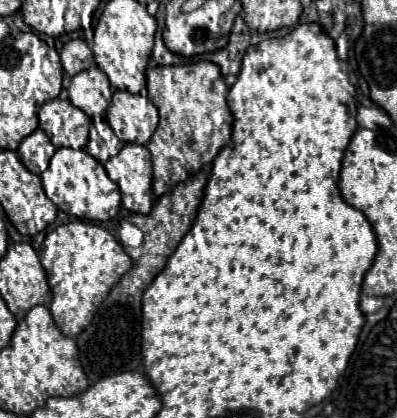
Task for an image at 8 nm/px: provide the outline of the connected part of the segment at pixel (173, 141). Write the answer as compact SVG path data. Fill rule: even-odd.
M211 62L149 68L147 90L149 100L159 110L159 126L147 144L153 156L153 192L159 198L191 174L209 170L215 156L231 146L233 116L227 106L229 88L219 66Z

